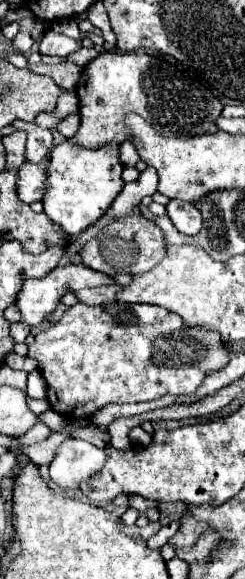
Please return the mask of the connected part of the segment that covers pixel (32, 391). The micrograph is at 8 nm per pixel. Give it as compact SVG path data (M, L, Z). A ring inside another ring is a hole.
M38 369L27 377L27 395L32 399L46 399L46 383Z

